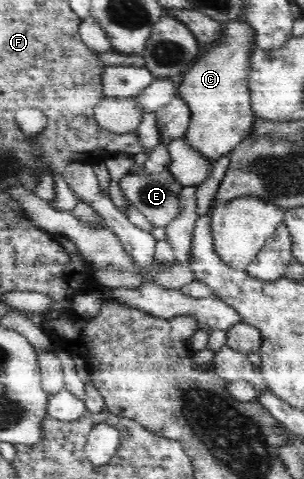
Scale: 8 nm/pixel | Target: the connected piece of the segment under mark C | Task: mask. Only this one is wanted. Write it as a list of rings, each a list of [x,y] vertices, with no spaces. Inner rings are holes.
[[[243,18],[233,19],[222,23],[223,34],[216,43],[207,45],[207,50],[201,54],[189,70],[184,74],[183,81],[178,87],[178,96],[189,105],[191,109],[191,123],[185,134],[186,142],[192,150],[201,154],[213,164],[221,157],[232,152],[245,138],[248,138],[255,124],[255,115],[251,107],[249,94],[249,56],[253,52],[255,31]]]

